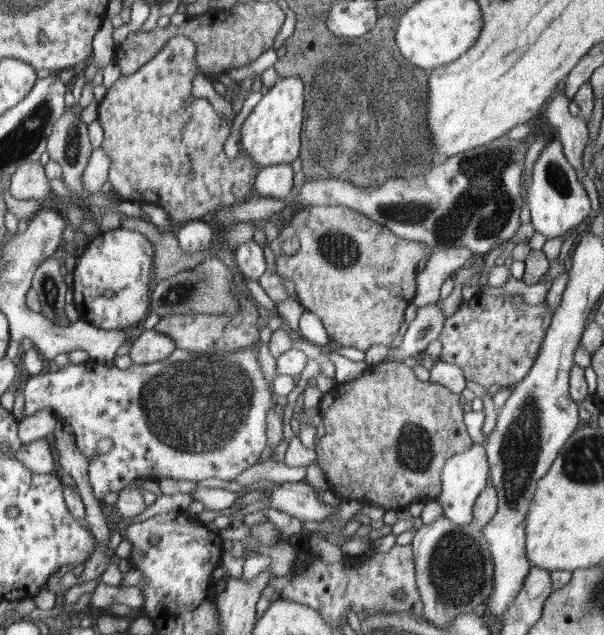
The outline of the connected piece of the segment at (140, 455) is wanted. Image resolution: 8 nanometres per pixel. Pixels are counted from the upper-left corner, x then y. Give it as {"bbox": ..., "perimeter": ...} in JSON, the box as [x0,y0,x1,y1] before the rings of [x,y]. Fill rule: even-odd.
{"bbox":[21,344,280,500],"perimeter":[[[255,344],[253,348],[245,348],[245,350],[235,350],[229,354],[197,354],[175,348],[175,350],[163,360],[151,364],[135,364],[132,363],[129,368],[121,369],[109,363],[96,362],[95,360],[87,360],[85,363],[73,365],[72,363],[64,368],[60,368],[55,373],[47,372],[46,370],[27,378],[27,381],[22,383],[23,398],[25,399],[25,407],[21,414],[21,419],[25,419],[30,415],[35,414],[43,408],[51,408],[54,418],[62,424],[67,424],[73,430],[75,436],[75,444],[81,454],[89,458],[88,477],[91,491],[97,499],[102,500],[109,492],[119,492],[121,489],[128,486],[134,478],[160,481],[161,479],[175,479],[180,481],[194,481],[195,483],[207,478],[220,478],[221,480],[233,480],[235,476],[239,476],[241,471],[252,467],[253,464],[261,460],[261,456],[265,456],[265,448],[269,448],[269,434],[267,428],[267,417],[269,409],[280,406],[273,399],[269,387],[273,384],[265,378],[259,363],[259,354],[261,344]],[[110,438],[113,447],[109,452],[100,454],[97,452],[99,440]]]}

